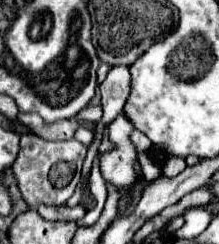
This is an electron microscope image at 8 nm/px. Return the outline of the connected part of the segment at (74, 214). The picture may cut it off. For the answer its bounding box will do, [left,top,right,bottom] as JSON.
[39,205,85,221]

